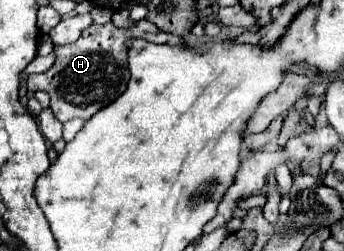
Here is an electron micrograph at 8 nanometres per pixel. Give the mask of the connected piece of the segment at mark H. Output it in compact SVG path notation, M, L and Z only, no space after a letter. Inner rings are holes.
M112 22L108 24L92 24L82 36L72 44L54 46L56 60L50 70L42 74L30 74L26 84L30 92L48 92L50 94L50 110L60 122L68 122L72 118L90 120L98 110L116 100L128 84L128 64L126 64L126 34L116 28Z

